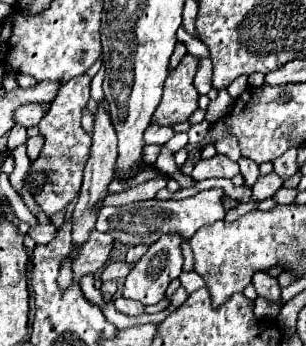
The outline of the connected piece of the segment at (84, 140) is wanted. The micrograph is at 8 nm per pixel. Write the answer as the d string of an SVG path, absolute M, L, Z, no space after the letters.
M72 77L62 85L58 91L58 97L52 101L48 115L40 121L40 135L44 137L44 147L42 153L36 161L32 161L28 175L36 179L38 173L46 173L42 177L42 187L32 191L34 201L40 205L40 209L46 215L54 215L56 211L68 207L76 197L82 187L82 173L86 165L86 157L90 153L90 135L82 129L80 117L82 117L82 107L86 107L90 99L90 77Z

